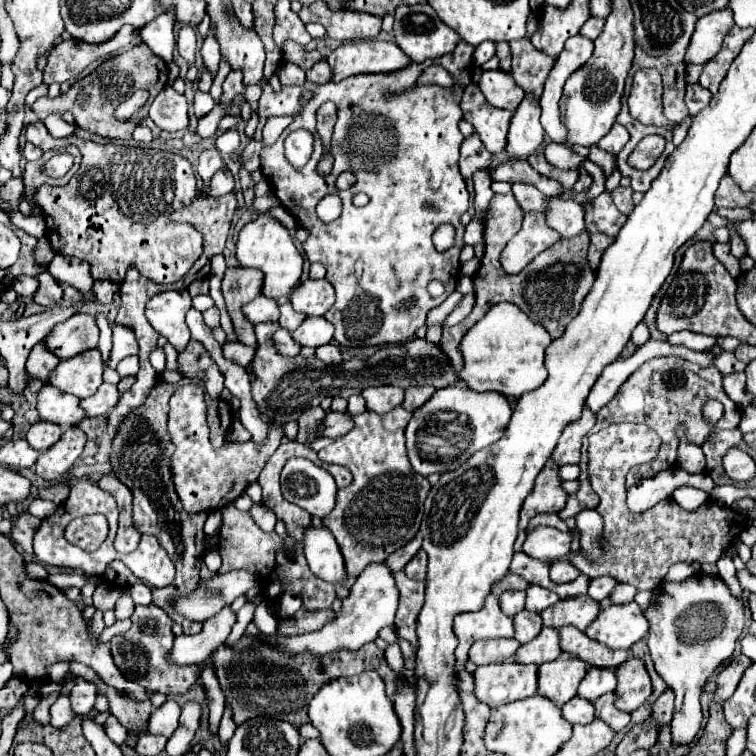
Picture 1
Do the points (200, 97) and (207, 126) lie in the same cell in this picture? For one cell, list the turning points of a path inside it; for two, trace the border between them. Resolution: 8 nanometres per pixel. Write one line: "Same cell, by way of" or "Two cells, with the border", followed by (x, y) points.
Two cells, with the border (199, 120), (200, 118), (203, 118), (204, 116), (206, 116), (206, 114), (211, 112), (217, 104)

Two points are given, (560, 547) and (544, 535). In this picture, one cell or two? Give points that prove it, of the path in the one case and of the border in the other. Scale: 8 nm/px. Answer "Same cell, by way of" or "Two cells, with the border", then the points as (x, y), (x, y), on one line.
Same cell, by way of (551, 544)

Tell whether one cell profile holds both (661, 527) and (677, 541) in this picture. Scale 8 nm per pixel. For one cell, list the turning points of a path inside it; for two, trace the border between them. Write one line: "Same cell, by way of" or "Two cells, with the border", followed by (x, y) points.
Same cell, by way of (667, 535)

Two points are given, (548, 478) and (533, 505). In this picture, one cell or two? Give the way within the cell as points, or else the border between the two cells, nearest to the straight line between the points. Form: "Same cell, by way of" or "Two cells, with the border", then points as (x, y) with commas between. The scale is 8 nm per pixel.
Same cell, by way of (549, 496)

